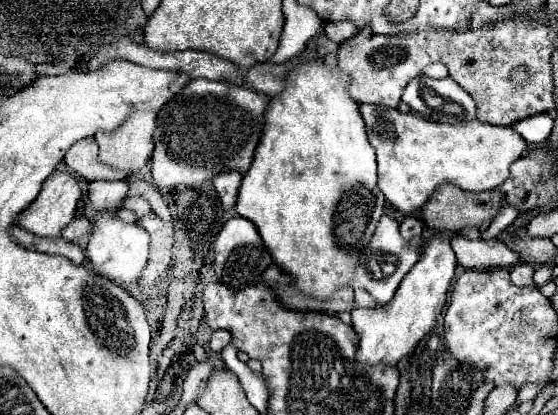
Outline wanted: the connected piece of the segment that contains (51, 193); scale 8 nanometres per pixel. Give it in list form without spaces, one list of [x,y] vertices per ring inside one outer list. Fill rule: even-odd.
[[[52,173],[44,185],[42,185],[42,191],[38,195],[36,201],[32,201],[30,207],[26,207],[18,219],[16,219],[16,225],[20,225],[22,229],[38,235],[38,237],[60,237],[62,229],[74,219],[74,213],[76,213],[76,205],[78,205],[78,199],[80,199],[80,187],[78,187],[78,179],[72,177],[70,173]]]

